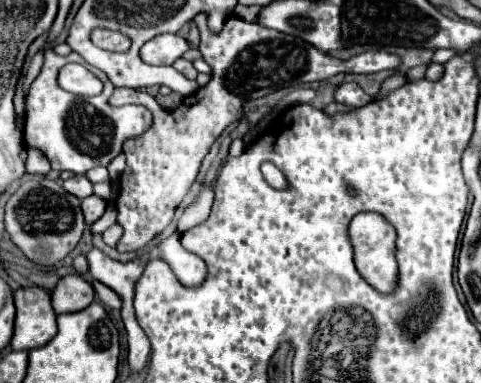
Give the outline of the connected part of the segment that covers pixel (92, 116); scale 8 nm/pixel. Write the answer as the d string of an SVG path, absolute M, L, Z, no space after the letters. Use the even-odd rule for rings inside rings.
M47 44L45 64L39 76L35 78L35 82L31 84L29 94L25 98L25 128L23 128L25 144L45 152L51 162L51 168L59 172L71 170L75 174L81 174L95 166L107 166L117 154L121 154L121 144L127 138L133 138L151 126L151 114L143 106L123 106L123 108L109 106L107 100L111 92L113 92L113 84L109 82L105 73L91 67L75 52L71 52L69 56L57 56L53 52L53 46ZM67 62L77 62L90 69L103 82L101 94L87 98L87 96L75 96L65 92L57 84L57 72Z

